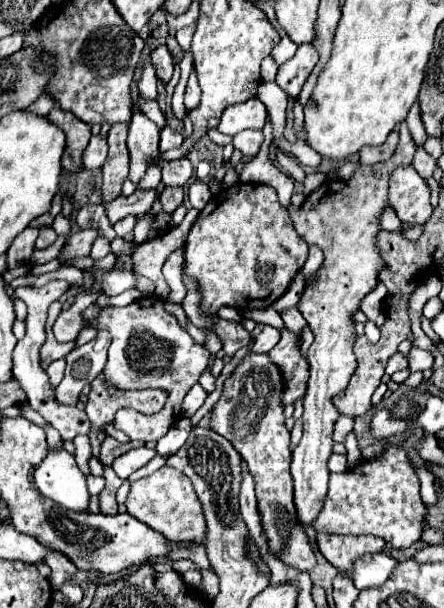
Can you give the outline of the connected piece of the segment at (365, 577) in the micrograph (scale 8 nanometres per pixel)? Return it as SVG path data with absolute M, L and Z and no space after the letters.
M365 554L353 562L353 568L345 572L347 578L355 584L357 590L363 590L367 586L379 586L379 582L387 580L387 574L395 568L395 562L387 554Z

